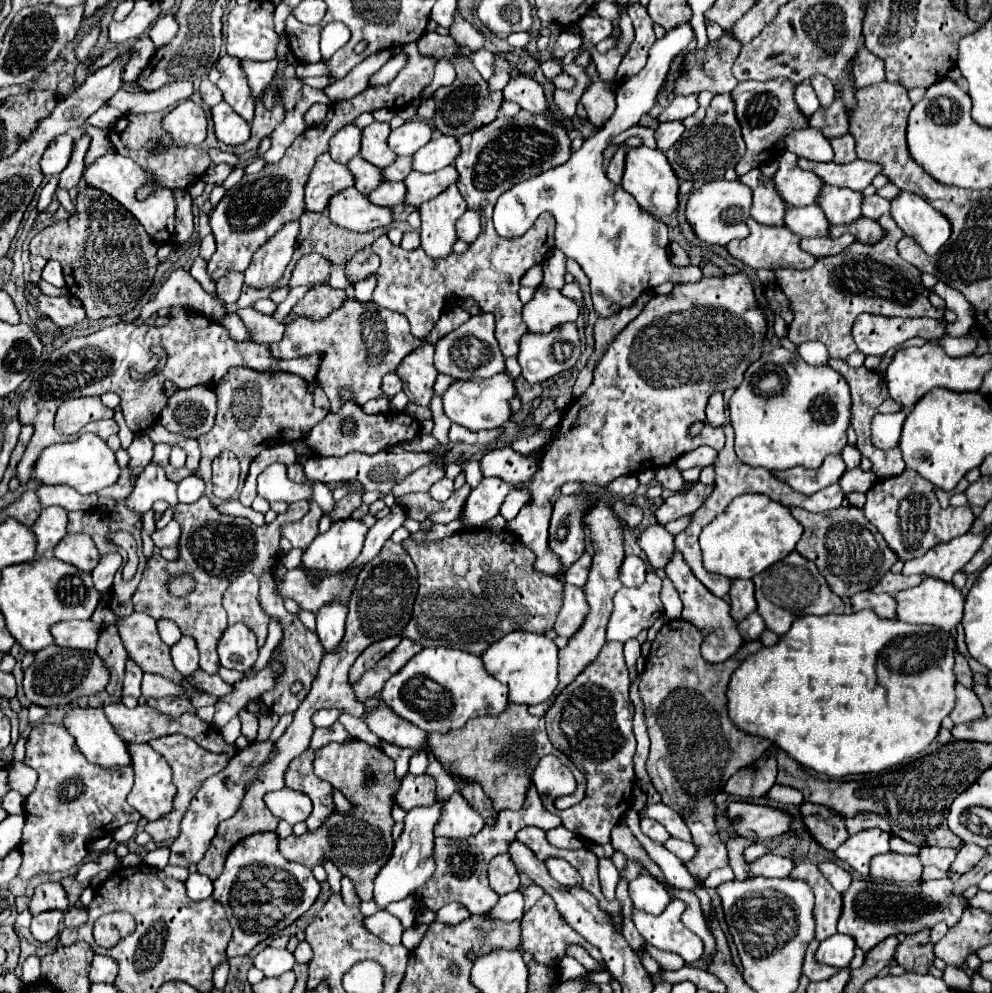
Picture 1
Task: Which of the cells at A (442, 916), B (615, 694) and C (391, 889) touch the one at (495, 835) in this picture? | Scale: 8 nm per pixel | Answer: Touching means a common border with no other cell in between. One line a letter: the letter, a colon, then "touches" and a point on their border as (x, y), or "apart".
A: touches (455, 903)
B: touches (559, 817)
C: touches (436, 866)

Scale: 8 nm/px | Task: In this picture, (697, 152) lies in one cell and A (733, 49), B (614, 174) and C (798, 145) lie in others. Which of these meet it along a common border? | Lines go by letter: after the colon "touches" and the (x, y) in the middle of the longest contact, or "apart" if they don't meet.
A: touches (722, 93)
B: apart
C: apart

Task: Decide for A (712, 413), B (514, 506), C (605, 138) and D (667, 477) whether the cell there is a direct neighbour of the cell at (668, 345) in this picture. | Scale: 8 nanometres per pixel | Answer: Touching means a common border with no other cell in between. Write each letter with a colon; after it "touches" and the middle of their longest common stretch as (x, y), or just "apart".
A: touches (705, 414)
B: touches (519, 510)
C: touches (689, 282)
D: touches (665, 465)

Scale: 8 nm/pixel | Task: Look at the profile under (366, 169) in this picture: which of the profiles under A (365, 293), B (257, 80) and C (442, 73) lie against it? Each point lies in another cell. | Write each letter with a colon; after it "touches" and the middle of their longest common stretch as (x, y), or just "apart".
A: apart
B: apart
C: apart

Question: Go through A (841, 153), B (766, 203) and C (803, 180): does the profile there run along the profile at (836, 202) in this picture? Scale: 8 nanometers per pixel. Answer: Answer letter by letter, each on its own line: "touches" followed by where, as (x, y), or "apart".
A: apart
B: apart
C: touches (819, 193)

